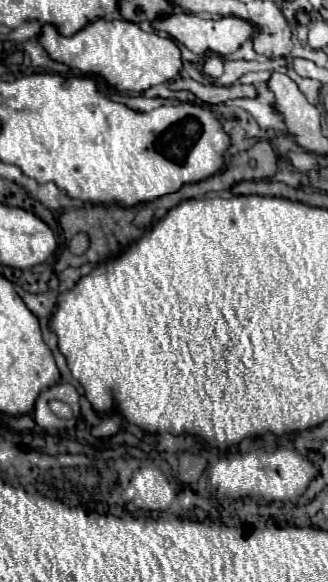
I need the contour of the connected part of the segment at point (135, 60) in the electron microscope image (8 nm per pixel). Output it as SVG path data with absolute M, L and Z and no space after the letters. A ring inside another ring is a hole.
M96 20L74 36L62 36L52 24L46 24L42 26L40 44L56 62L78 68L84 74L100 76L116 90L144 92L174 80L182 72L182 54L172 38L144 32L138 24L128 20Z

